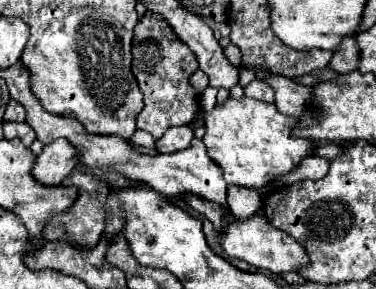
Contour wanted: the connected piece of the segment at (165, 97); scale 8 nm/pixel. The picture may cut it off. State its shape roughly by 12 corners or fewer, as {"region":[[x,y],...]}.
{"region":[[160,16],[134,28],[138,128],[156,140],[198,118],[196,54]]}

